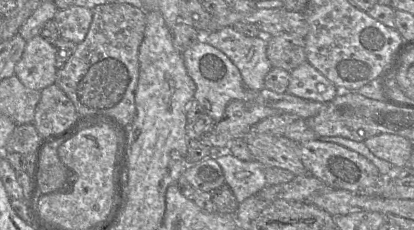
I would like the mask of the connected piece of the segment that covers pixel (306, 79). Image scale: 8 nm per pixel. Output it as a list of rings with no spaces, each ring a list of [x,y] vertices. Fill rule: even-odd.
[[[307,61],[290,72],[286,93],[320,103],[329,103],[337,96],[335,85]],[[318,84],[325,86],[324,92],[318,92]]]

